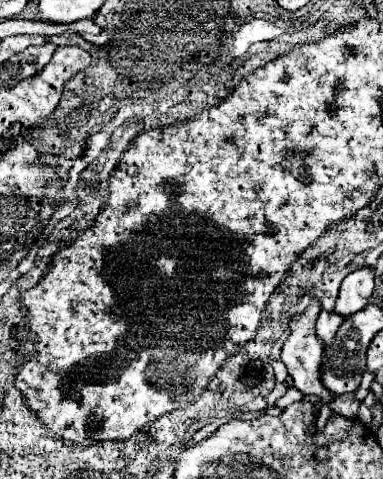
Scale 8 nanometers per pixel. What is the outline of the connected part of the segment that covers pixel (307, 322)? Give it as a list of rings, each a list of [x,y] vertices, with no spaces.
[[[313,300],[305,312],[301,312],[289,320],[291,332],[289,332],[289,338],[285,340],[285,344],[281,348],[281,360],[285,362],[285,366],[289,370],[289,376],[287,376],[289,386],[297,388],[303,394],[317,396],[323,404],[327,404],[331,400],[331,392],[327,392],[327,388],[323,388],[323,384],[319,380],[319,364],[323,358],[323,348],[325,348],[325,344],[315,334],[315,320],[317,320],[319,312],[321,312],[321,302]]]

